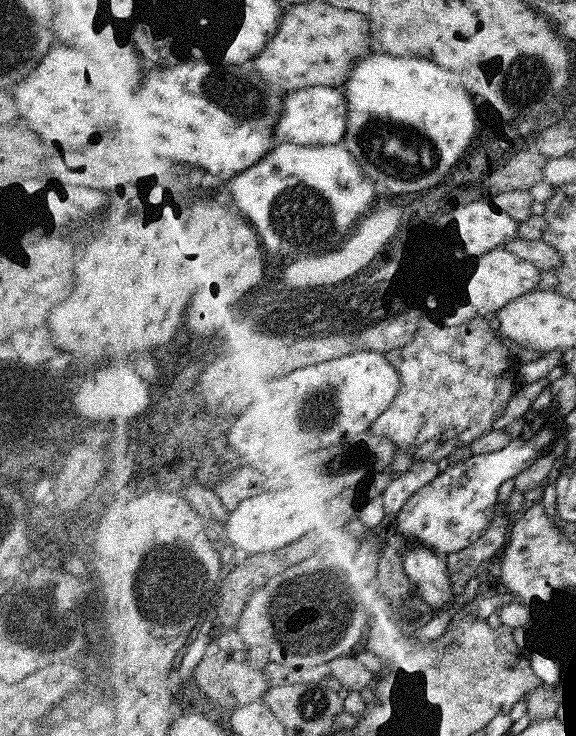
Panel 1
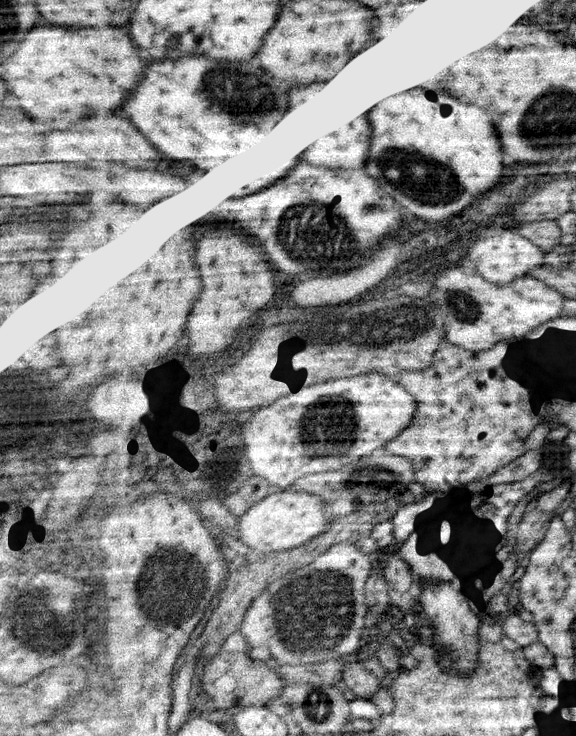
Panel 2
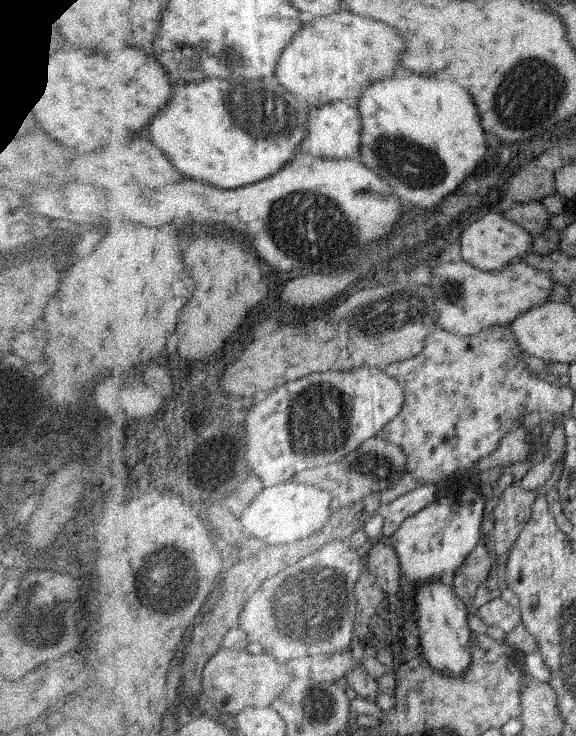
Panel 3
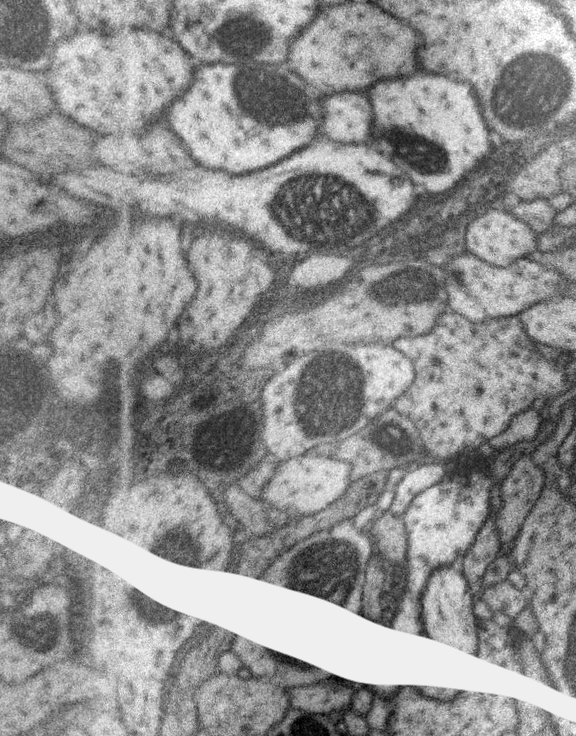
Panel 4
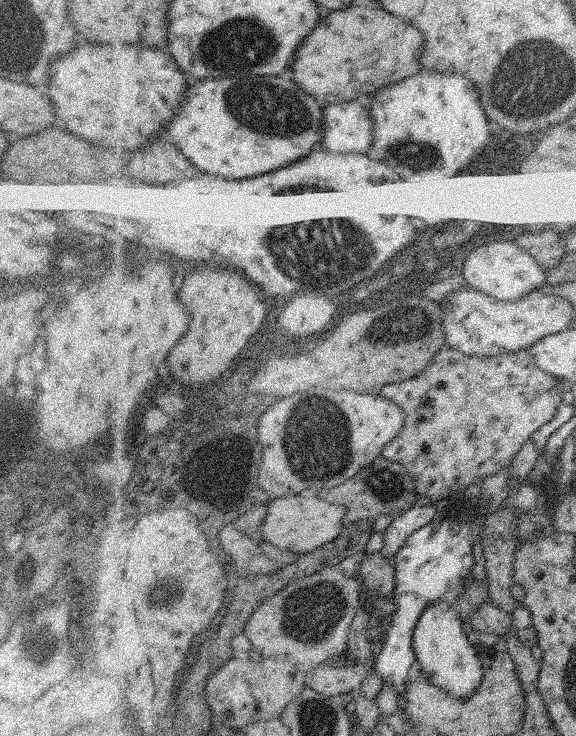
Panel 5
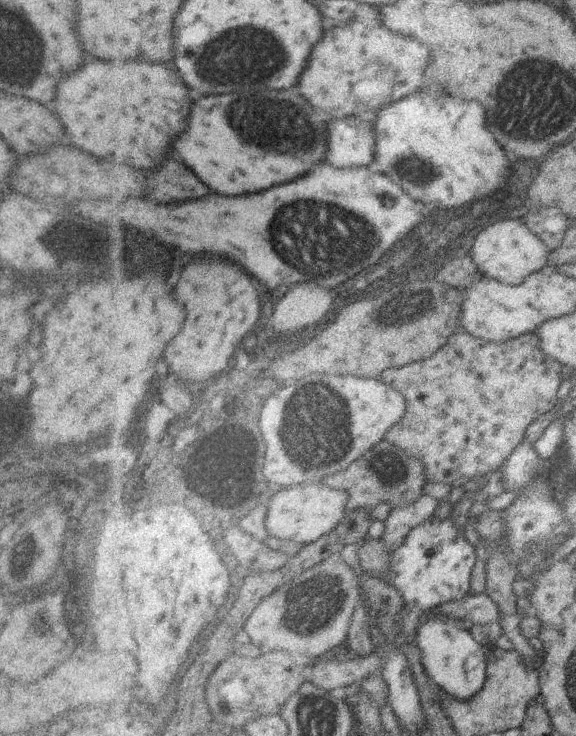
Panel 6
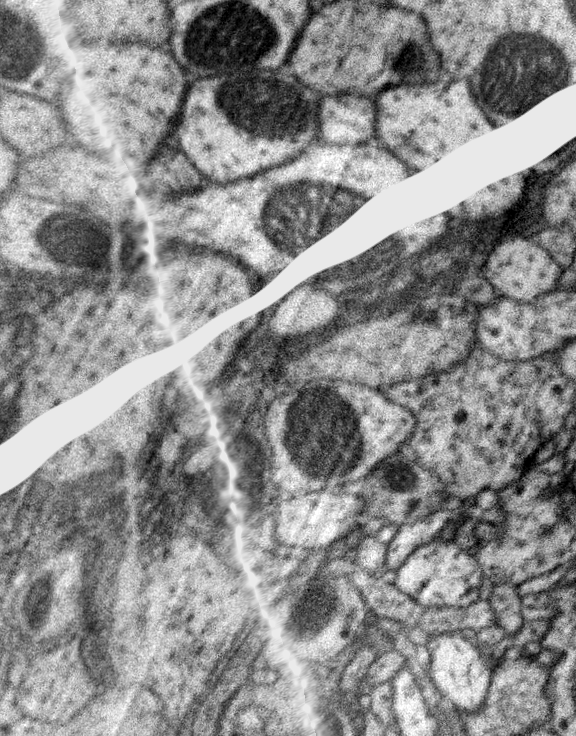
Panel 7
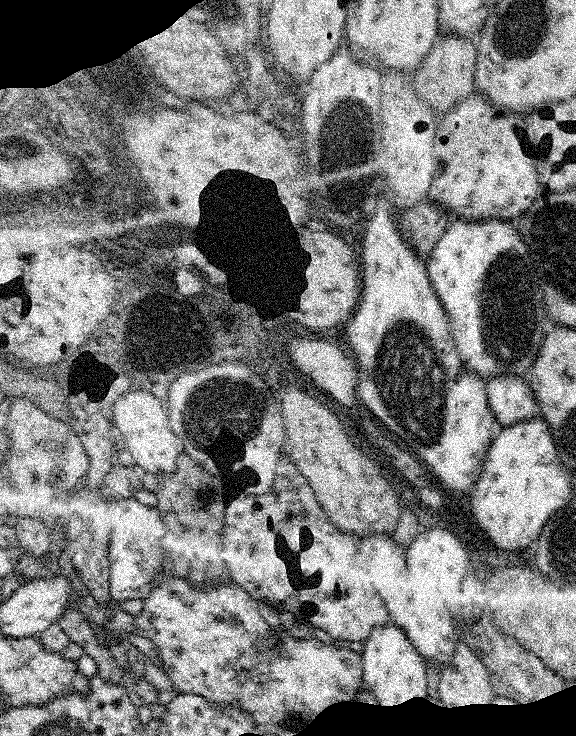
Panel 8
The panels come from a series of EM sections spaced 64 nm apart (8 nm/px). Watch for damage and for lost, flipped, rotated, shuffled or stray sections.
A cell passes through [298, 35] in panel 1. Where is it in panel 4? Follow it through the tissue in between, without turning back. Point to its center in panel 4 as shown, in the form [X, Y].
[351, 48]

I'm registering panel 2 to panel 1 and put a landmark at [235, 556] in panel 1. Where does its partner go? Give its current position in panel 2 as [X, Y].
[238, 557]

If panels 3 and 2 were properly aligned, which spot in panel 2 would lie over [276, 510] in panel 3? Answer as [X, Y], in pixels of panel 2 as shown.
[282, 517]

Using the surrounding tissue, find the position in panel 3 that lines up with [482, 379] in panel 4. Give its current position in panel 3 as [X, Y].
[474, 399]

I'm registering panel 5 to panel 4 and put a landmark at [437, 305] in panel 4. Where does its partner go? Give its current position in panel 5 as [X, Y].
[429, 343]

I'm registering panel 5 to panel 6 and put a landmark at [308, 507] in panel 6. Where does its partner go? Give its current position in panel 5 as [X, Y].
[308, 519]

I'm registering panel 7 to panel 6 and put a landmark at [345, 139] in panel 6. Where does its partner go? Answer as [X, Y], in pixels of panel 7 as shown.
[332, 114]

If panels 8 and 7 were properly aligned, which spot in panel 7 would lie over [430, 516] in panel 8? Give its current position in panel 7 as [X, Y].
[478, 268]

